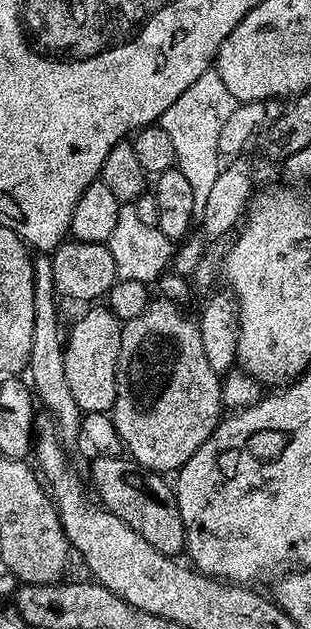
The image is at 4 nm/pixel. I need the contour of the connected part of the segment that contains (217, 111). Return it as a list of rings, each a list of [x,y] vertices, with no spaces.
[[[209,68],[194,80],[194,84],[190,84],[190,88],[186,88],[186,92],[182,92],[182,96],[178,96],[178,100],[174,100],[174,104],[170,104],[170,108],[166,108],[166,112],[162,112],[158,125],[174,143],[174,156],[188,162],[188,158],[192,158],[192,146],[196,146],[196,150],[200,150],[200,146],[208,146],[208,150],[218,146],[216,134],[220,135],[222,124],[226,124],[237,105],[230,88],[222,84],[222,76],[218,76],[214,68]]]

